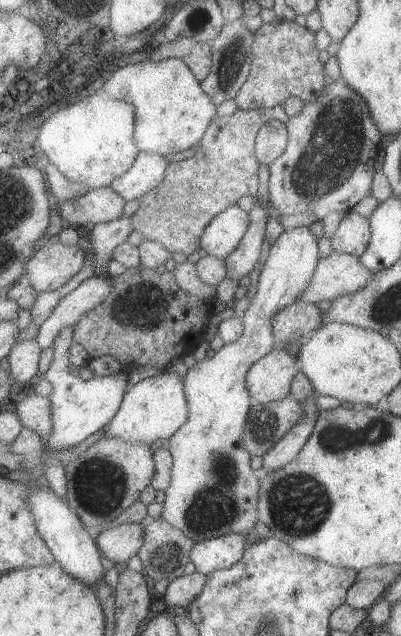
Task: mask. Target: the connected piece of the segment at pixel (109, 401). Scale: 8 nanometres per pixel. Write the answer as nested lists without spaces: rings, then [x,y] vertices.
[[[75,326],[66,327],[57,337],[55,359],[46,373],[46,378],[54,386],[54,392],[50,398],[55,412],[55,429],[44,448],[50,452],[57,450],[62,458],[58,460],[49,458],[43,465],[48,467],[46,481],[66,500],[69,498],[67,466],[70,458],[84,447],[86,438],[105,429],[116,418],[130,388],[130,376],[126,372],[107,377],[95,376],[93,379],[84,380],[78,371],[71,367],[70,350],[75,342]]]

